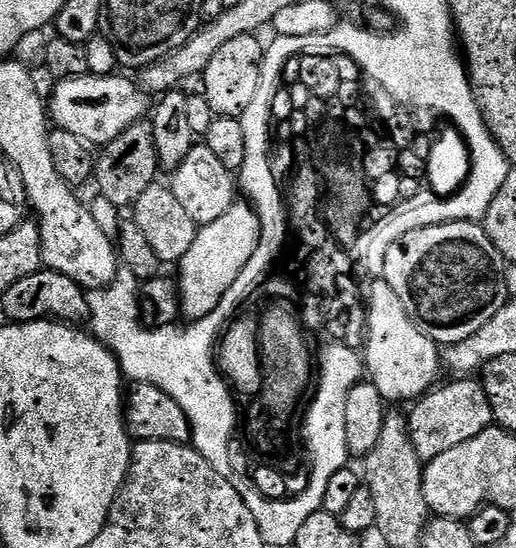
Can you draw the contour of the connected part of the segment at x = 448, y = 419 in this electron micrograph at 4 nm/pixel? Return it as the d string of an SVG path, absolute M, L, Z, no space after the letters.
M460 376L457 382L442 386L429 390L406 414L408 435L424 464L442 456L442 452L450 452L450 448L458 448L458 444L466 444L466 440L474 440L478 432L486 432L493 425L490 400L483 381L472 376Z

